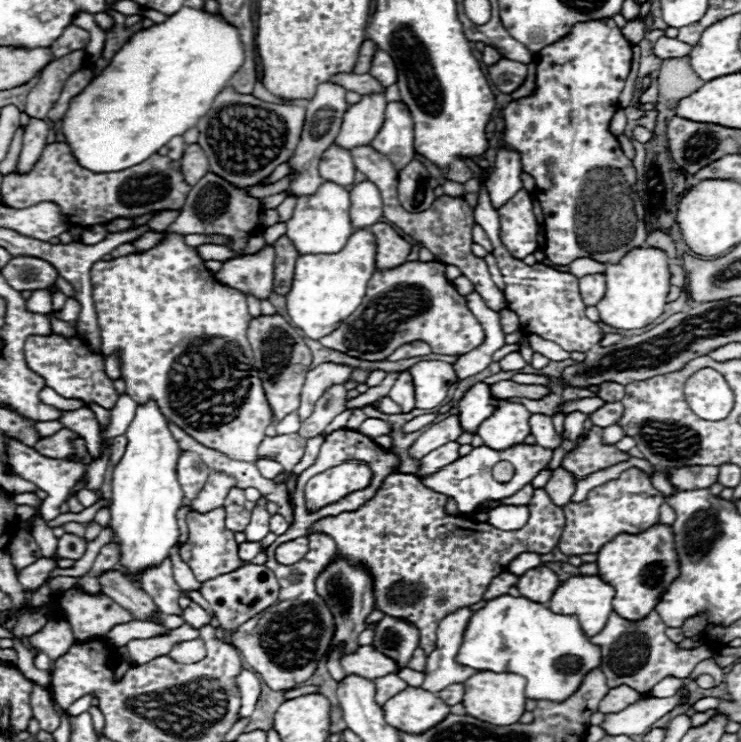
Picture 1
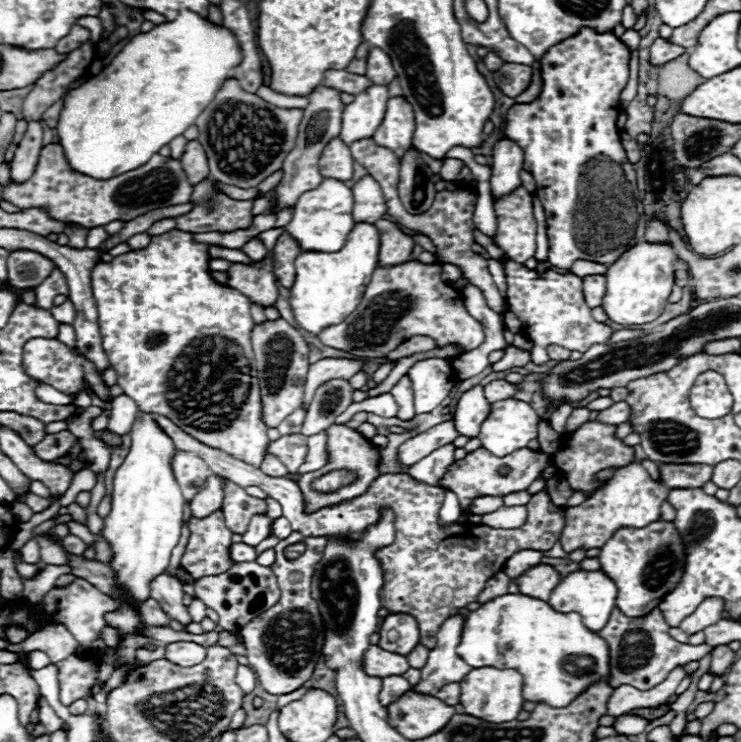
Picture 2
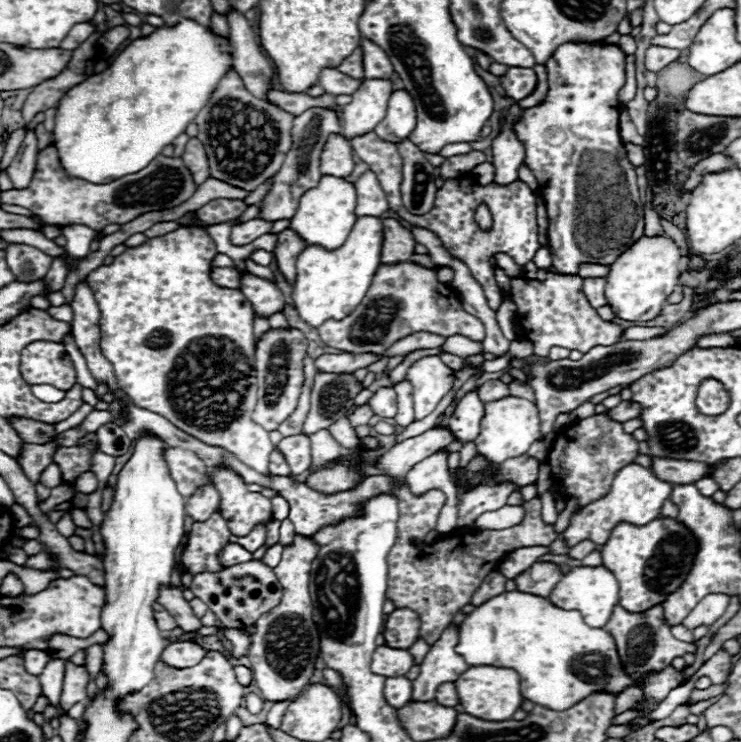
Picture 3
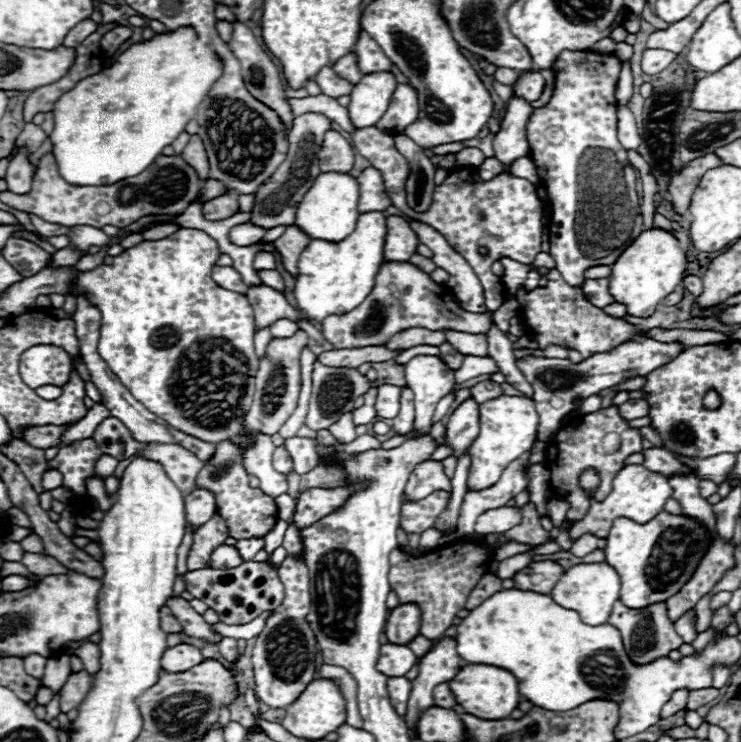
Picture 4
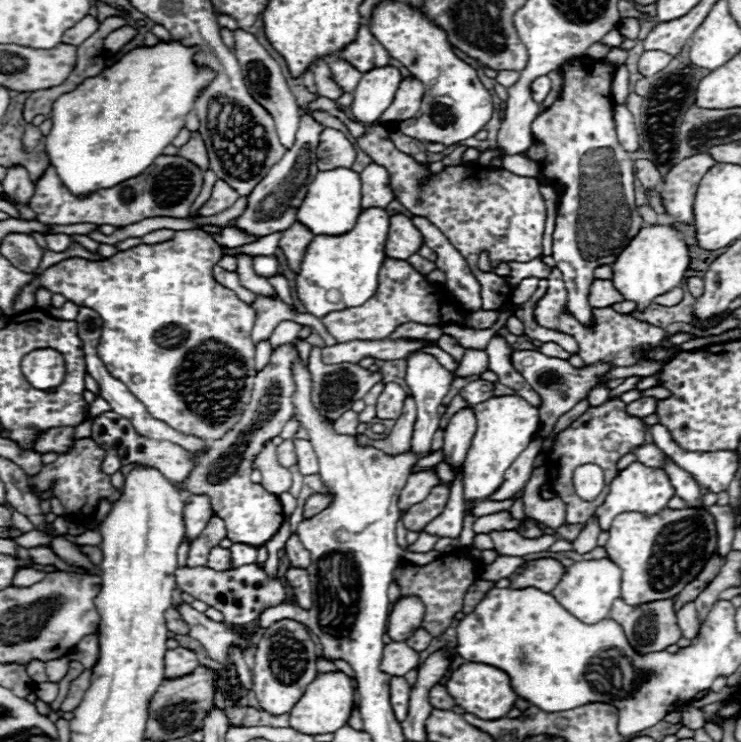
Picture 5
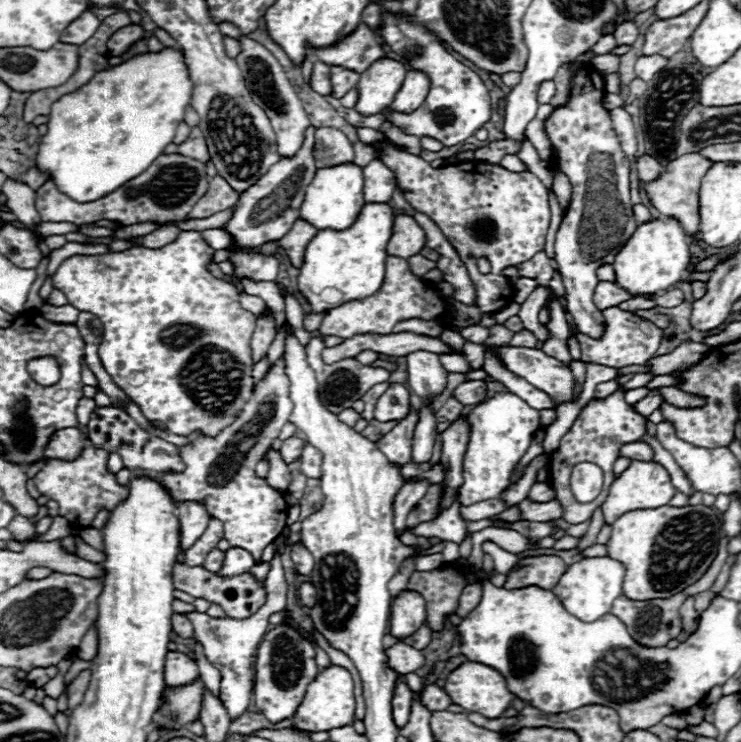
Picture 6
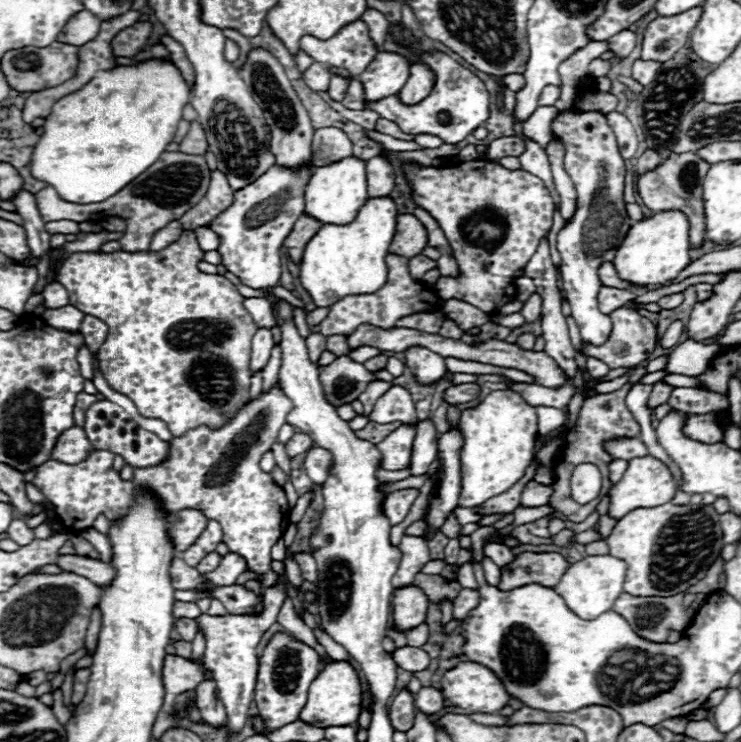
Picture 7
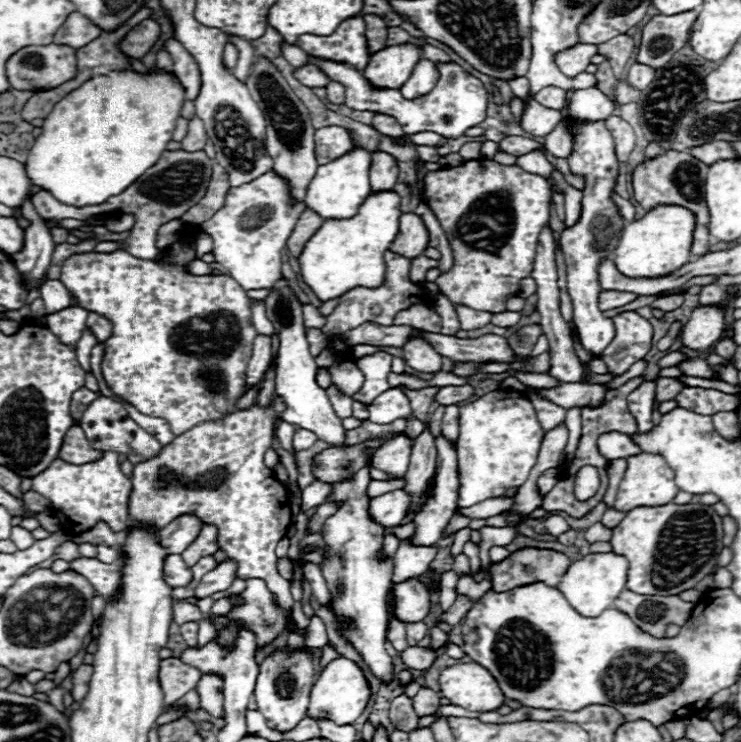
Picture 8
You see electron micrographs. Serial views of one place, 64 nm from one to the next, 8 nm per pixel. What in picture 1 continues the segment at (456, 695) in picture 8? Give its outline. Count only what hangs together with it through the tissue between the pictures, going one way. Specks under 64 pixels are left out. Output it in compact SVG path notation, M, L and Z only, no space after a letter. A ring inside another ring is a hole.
M478 670L474 672L468 682L464 682L464 708L468 716L474 716L482 722L490 722L496 726L508 726L512 722L518 722L524 714L524 678L514 672L490 672L490 670Z

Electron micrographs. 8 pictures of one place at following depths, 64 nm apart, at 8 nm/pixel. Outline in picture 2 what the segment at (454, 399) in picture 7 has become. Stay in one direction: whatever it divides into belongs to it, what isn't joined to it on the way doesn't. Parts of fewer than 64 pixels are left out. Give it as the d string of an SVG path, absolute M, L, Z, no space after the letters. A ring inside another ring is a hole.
M494 380L490 384L484 386L484 396L486 400L492 404L492 402L498 402L498 400L506 400L506 398L512 398L516 392L516 386L514 384L508 384L504 380Z

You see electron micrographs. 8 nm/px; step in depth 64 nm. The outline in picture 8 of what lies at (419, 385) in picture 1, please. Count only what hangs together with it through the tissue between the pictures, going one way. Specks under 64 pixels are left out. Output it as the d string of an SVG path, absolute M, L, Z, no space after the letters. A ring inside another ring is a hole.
M412 336L402 346L404 362L416 372L440 372L442 356L420 336ZM424 430L418 436L418 440L416 440L416 444L412 448L410 466L408 466L408 472L404 476L404 480L406 480L404 490L410 494L408 510L420 506L420 498L422 498L422 494L426 490L426 484L434 476L434 464L436 464L434 436L428 430Z

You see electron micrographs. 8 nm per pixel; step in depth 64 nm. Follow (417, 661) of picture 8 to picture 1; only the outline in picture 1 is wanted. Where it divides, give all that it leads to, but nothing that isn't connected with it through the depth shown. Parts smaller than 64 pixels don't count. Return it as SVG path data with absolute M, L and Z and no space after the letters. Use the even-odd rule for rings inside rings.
M362 646L356 654L344 656L340 660L346 674L362 674L362 678L380 678L386 674L398 674L402 668L398 662L372 646Z

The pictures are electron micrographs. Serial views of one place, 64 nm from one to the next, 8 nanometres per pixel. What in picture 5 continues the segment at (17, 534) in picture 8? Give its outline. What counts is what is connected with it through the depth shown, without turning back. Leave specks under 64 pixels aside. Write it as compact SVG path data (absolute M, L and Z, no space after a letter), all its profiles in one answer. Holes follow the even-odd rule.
M12 512L12 526L16 528L16 530L20 530L22 534L26 534L26 532L30 532L32 528L34 528L34 524L24 516L24 514L20 514L20 512Z

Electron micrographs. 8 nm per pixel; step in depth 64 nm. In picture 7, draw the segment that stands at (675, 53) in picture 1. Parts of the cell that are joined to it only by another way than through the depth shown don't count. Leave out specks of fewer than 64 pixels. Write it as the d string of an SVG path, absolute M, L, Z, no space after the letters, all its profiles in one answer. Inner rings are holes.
M636 60L634 66L632 66L632 78L634 78L636 82L640 82L642 86L648 86L648 84L654 80L654 76L656 76L658 70L660 70L660 62Z

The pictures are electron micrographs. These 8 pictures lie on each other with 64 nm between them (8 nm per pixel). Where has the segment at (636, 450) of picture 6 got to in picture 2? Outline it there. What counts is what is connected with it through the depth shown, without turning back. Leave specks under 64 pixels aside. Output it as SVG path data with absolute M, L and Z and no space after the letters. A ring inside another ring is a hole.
M658 464L660 478L668 488L700 488L712 478L712 466Z

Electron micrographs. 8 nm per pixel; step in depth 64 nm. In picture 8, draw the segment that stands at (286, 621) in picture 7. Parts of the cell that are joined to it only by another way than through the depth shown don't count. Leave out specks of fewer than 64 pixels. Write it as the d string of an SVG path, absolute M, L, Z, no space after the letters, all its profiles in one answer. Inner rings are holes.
M280 398L268 410L260 406L236 410L220 420L194 426L176 436L154 458L134 464L128 528L146 526L162 530L180 514L198 516L204 524L218 528L218 548L236 562L236 578L266 580L286 610L294 606L294 600L290 584L276 568L276 544L286 536L292 512L284 484L264 464L264 452L272 446L272 424L282 410L284 402Z

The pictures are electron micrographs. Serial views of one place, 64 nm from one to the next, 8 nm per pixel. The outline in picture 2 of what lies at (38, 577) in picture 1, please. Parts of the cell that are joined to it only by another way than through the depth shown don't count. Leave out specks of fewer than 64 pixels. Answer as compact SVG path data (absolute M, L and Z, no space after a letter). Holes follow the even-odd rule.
M14 552L14 564L16 564L16 570L22 578L32 578L44 564L38 562L38 564L28 564L28 562L22 562L22 556L20 552Z

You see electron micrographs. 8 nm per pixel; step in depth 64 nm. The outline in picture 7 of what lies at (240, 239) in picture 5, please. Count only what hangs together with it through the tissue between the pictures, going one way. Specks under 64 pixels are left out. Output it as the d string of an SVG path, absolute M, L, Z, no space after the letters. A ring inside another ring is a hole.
M198 226L198 228L194 228L194 232L196 232L198 244L200 244L200 248L202 248L204 252L208 252L208 250L216 250L216 248L218 248L218 236L216 236L210 228L206 228L206 226Z

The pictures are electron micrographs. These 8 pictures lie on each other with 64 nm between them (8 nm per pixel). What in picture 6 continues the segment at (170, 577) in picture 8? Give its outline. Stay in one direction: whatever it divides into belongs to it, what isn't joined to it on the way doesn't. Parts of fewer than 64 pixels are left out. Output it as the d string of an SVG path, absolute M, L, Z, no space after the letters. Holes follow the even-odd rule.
M176 562L172 568L172 578L174 578L174 588L188 592L194 598L206 598L210 602L216 602L222 606L226 616L230 618L248 618L254 614L264 602L266 602L266 590L262 584L258 584L248 572L236 576L236 578L216 578L214 572L204 570L202 566L186 566Z

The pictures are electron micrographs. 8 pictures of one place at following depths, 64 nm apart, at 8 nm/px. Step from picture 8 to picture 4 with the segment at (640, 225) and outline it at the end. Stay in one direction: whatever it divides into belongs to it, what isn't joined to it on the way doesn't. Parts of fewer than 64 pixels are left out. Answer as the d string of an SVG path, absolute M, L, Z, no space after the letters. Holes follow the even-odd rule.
M662 228L644 230L644 234L640 234L640 238L636 238L636 242L632 242L632 246L628 246L628 250L624 250L624 254L620 254L620 258L612 264L612 274L608 278L610 294L616 302L628 306L630 316L646 318L654 314L660 300L682 282L686 264L686 252L672 232Z

